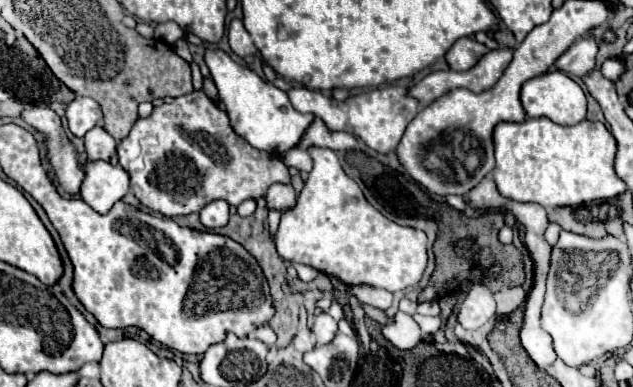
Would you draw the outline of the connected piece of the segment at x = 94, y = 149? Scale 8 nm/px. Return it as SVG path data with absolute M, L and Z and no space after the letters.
M97 125L85 133L85 151L89 161L109 161L117 153L117 141L101 125Z

